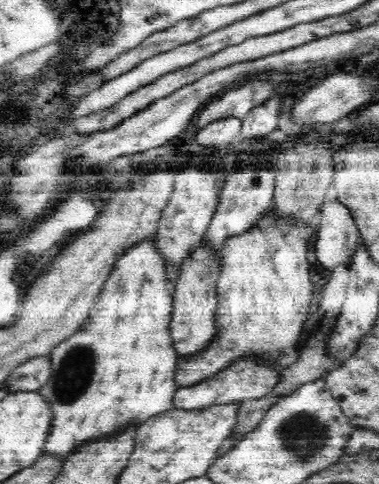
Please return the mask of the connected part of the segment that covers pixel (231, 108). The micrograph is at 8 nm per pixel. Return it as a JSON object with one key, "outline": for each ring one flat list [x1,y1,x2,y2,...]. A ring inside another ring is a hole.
{"outline":[[266,80,248,82,244,86,228,90,220,94,218,98,214,98,204,110,201,110,198,117,200,120,197,120,196,126,200,126,202,130,206,125,218,119,228,117,242,119,252,108,258,108,259,104,266,102,269,96,272,96,272,90,274,90,274,84]]}

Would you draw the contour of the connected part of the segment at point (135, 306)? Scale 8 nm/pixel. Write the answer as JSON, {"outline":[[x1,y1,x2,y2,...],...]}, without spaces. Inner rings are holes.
{"outline":[[154,236,128,247,115,262,106,279,89,318,75,334,51,351,51,378,38,393,50,402,54,412,53,426,46,438,45,454,66,460,76,448,86,442,118,433,134,422,142,424,147,418,172,407,177,384,175,374,179,360,170,335,173,320,174,282,170,282,166,260,160,255]]}

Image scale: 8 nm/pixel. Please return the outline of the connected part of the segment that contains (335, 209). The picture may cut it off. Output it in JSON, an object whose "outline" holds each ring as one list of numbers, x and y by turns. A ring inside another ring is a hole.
{"outline":[[336,201,325,203,318,214,320,228,314,252,324,271,332,272,336,265,350,268,352,255,361,244,361,236,350,215,350,209]]}

